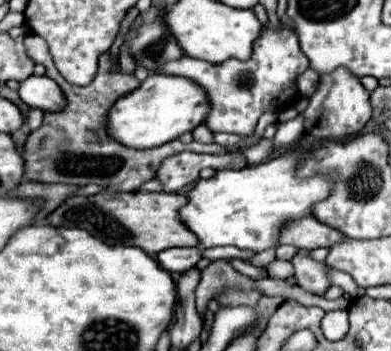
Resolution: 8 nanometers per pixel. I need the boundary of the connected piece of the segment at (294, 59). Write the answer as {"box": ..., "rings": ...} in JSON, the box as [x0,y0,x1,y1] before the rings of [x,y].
{"box":[154,25,308,135],"rings":[[[280,25],[278,29],[264,27],[254,41],[252,57],[248,61],[226,59],[224,63],[208,63],[192,57],[182,57],[176,61],[168,61],[158,67],[154,73],[188,77],[198,83],[208,95],[210,113],[204,125],[214,133],[236,133],[236,135],[252,135],[258,123],[258,117],[272,107],[288,107],[298,99],[296,77],[308,69],[308,57],[302,53],[296,33]]]}

